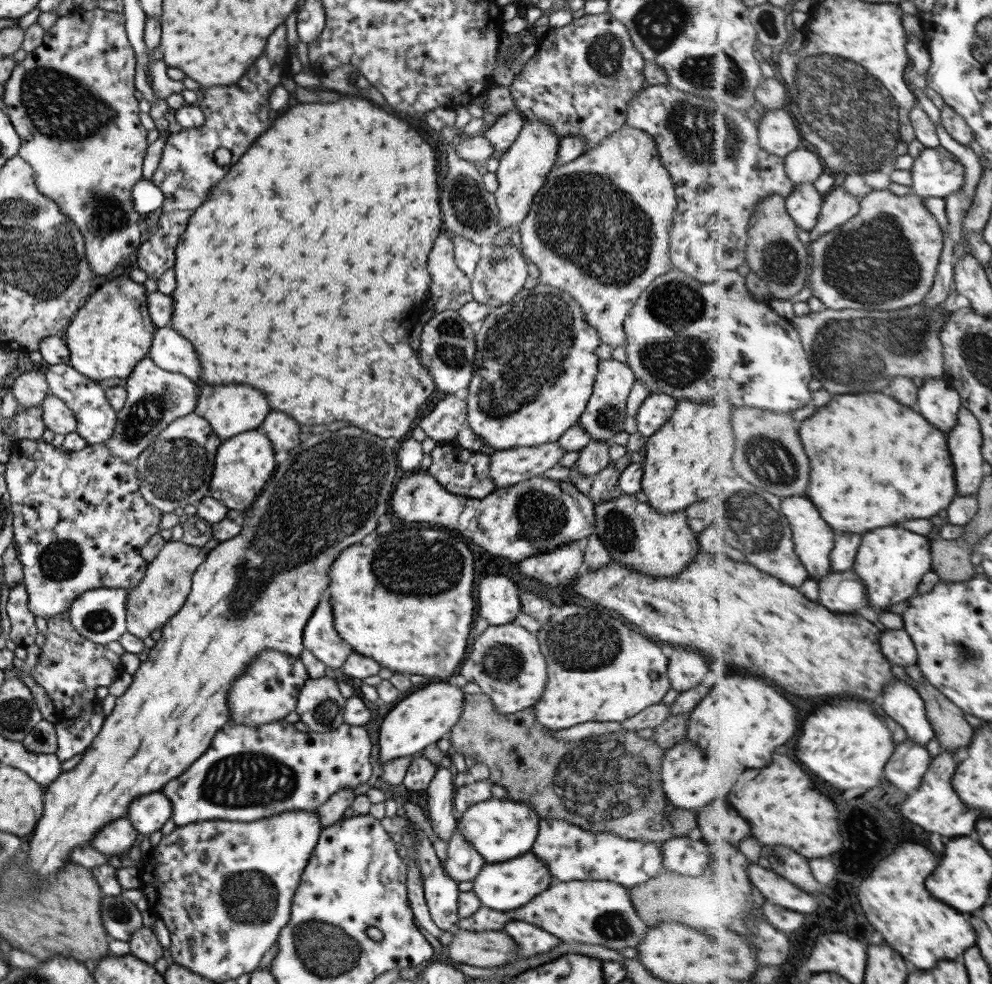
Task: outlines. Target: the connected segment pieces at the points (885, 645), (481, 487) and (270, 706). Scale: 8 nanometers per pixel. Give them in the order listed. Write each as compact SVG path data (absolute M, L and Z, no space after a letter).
M886 628L882 634L882 650L893 664L912 666L919 662L919 650L910 633L903 629Z
M456 438L449 441L438 441L432 450L432 464L427 470L448 492L471 499L481 499L488 496L495 488L495 482L490 476L490 457L482 452L465 449L459 445Z
M264 649L251 660L244 672L232 681L228 689L230 721L259 726L284 720L289 714L295 713L298 695L308 679L306 667L299 657L278 652L276 649Z

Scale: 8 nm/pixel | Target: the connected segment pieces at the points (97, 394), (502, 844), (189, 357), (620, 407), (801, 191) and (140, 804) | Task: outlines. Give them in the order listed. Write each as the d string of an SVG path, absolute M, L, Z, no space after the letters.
M64 363L50 365L44 376L49 386L49 392L62 400L74 412L77 420L75 431L82 438L85 438L90 445L102 444L112 438L117 412L111 408L104 387L78 372L73 366Z
M491 798L470 806L457 827L487 863L504 862L526 854L532 848L540 820L532 809L525 802Z
M162 327L154 331L149 357L167 371L178 372L196 383L200 380L200 360L194 348L184 336L172 328Z
M615 358L599 361L599 371L593 384L592 396L578 422L578 425L590 433L592 440L603 440L611 443L612 437L624 430L627 401L636 380L634 372L626 362L617 361Z
M814 183L799 184L787 198L787 203L796 222L811 232L820 222L826 195Z
M162 791L145 794L133 802L128 807L126 819L142 834L160 830L172 817L172 803Z

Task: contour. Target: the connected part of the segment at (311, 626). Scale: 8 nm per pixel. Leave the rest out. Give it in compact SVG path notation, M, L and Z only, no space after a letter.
M328 594L322 597L303 632L303 645L330 668L342 668L352 648L338 636Z

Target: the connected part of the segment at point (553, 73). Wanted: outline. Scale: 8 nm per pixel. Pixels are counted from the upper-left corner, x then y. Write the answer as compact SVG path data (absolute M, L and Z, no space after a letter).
M602 13L595 15L584 15L578 20L572 19L568 25L560 28L550 28L537 43L537 51L533 57L531 57L524 68L518 72L518 74L512 75L513 83L508 86L510 92L512 93L515 109L523 114L525 120L533 121L540 119L541 121L551 124L551 127L555 130L555 133L559 138L564 138L568 135L580 135L584 137L585 140L585 151L593 149L605 136L611 135L612 132L619 131L622 125L626 122L626 115L628 110L629 100L632 100L636 93L645 86L646 80L643 75L643 69L645 68L646 60L644 57L636 50L635 45L631 41L631 36L624 26L623 22L615 19L611 14Z

